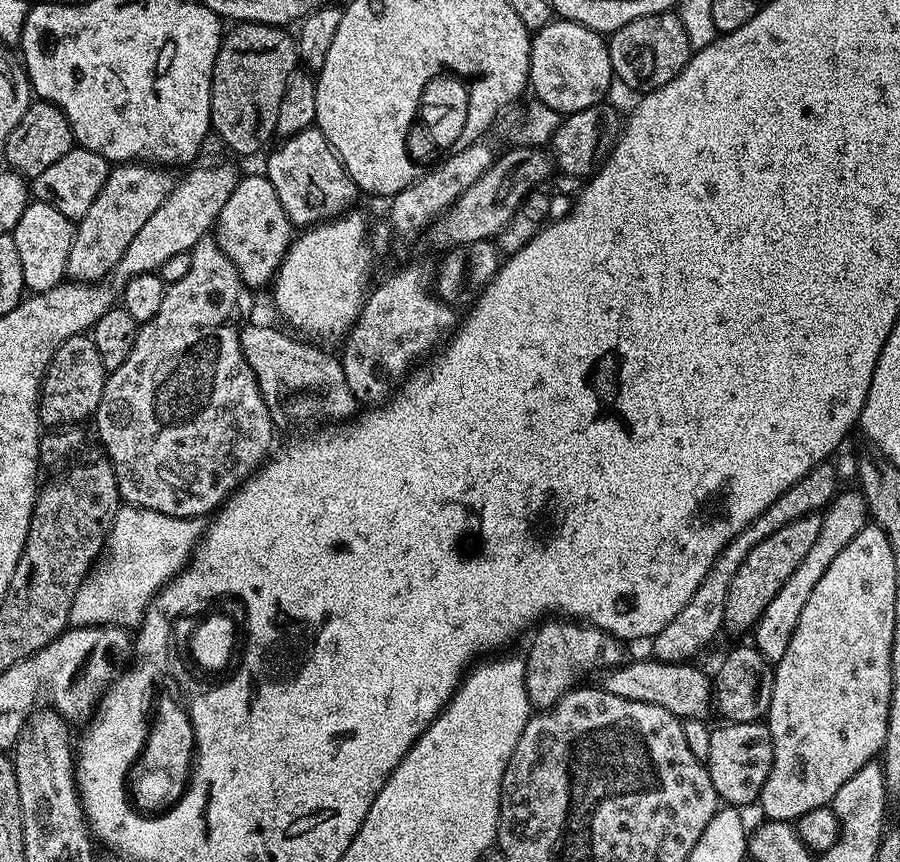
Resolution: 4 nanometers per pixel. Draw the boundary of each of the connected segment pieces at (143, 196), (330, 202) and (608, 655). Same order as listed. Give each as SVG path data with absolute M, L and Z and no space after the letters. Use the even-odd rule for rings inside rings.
M120 162L111 169L103 180L99 192L92 199L92 204L79 217L72 233L72 245L68 255L67 275L72 278L88 280L104 268L117 263L132 237L138 233L139 228L148 221L160 208L161 202L168 196L174 187L174 179L168 172L159 172L156 168L147 168L147 163L130 164L134 162Z
M315 126L303 127L289 136L292 137L269 158L266 169L289 221L304 220L309 215L320 222L343 213L358 195L358 189L328 140Z
M548 624L533 638L532 645L528 648L528 656L526 655L526 671L524 674L524 685L528 691L529 701L531 701L533 705L551 706L555 704L568 688L573 685L575 680L572 679L574 679L579 672L588 672L595 664L600 664L603 660L608 664L612 664L619 658L620 648L607 636L606 633L608 632L599 630L594 626L590 628L578 628L574 624Z

